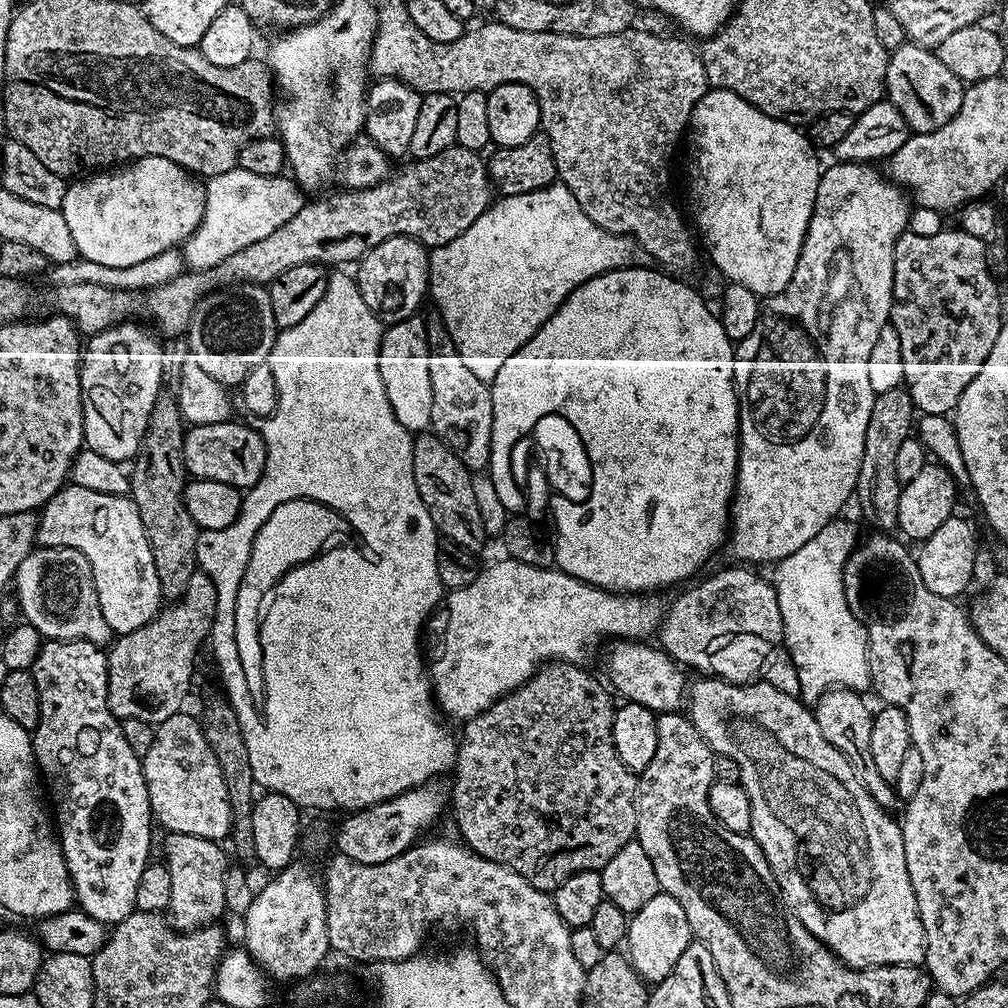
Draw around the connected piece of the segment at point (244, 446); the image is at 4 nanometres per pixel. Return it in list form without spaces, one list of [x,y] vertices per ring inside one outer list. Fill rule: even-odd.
[[[235,419],[216,422],[213,425],[192,426],[184,434],[184,466],[189,477],[210,482],[226,482],[241,490],[253,488],[262,478],[262,470],[266,466],[266,446],[259,431],[248,424],[235,424]]]

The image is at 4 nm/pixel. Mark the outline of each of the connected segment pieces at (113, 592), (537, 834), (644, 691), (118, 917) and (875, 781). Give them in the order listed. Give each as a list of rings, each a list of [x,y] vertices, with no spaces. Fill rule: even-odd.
[[[69,483],[39,509],[35,543],[46,548],[73,548],[84,555],[90,562],[102,618],[116,636],[129,636],[138,626],[156,619],[162,597],[138,506],[127,495],[120,495]]]
[[[549,662],[539,668],[522,686],[518,686],[513,692],[508,692],[499,700],[486,709],[482,714],[478,714],[472,720],[467,721],[463,725],[464,737],[459,737],[458,747],[456,750],[456,763],[454,765],[454,773],[456,772],[456,781],[452,784],[452,792],[450,788],[450,812],[452,808],[452,816],[456,819],[456,828],[460,831],[459,839],[467,846],[471,852],[476,852],[482,858],[493,860],[499,864],[504,864],[510,870],[514,870],[522,878],[526,878],[526,882],[530,882],[538,890],[546,893],[555,892],[558,885],[566,882],[566,878],[570,878],[579,872],[599,872],[601,868],[606,866],[606,862],[610,862],[610,858],[614,858],[614,854],[618,854],[618,850],[622,850],[622,846],[629,844],[636,835],[636,797],[638,795],[638,776],[637,773],[630,771],[622,762],[622,758],[618,758],[618,754],[614,750],[614,738],[612,737],[612,717],[614,715],[614,703],[608,697],[609,689],[603,683],[599,684],[590,673],[587,667],[578,664],[569,664],[567,662]]]
[[[616,640],[609,643],[607,648],[608,653],[604,656],[604,668],[608,671],[607,683],[613,689],[616,687],[624,695],[625,701],[646,706],[657,714],[675,712],[685,703],[686,680],[684,684],[683,676],[685,673],[681,665],[677,664],[663,648],[659,646],[651,648],[648,642],[638,640]]]
[[[45,639],[40,645],[40,650],[33,662],[31,669],[34,678],[34,686],[38,688],[38,702],[40,703],[40,717],[35,728],[31,729],[32,749],[36,755],[36,766],[43,783],[52,791],[52,800],[56,803],[54,808],[54,820],[58,825],[60,848],[64,852],[64,861],[68,867],[68,873],[72,879],[72,890],[75,903],[79,911],[90,914],[98,922],[105,926],[115,926],[122,923],[125,918],[137,907],[136,895],[140,892],[140,879],[148,868],[148,854],[152,850],[152,828],[154,829],[154,817],[150,798],[146,790],[146,778],[141,757],[130,750],[126,738],[122,734],[120,721],[108,708],[108,658],[105,649],[99,644],[89,640],[49,640]]]
[[[831,688],[820,695],[814,704],[818,730],[826,738],[826,742],[830,742],[830,746],[834,746],[848,759],[858,782],[866,786],[870,798],[874,798],[874,802],[878,802],[884,808],[892,810],[895,809],[895,804],[898,804],[898,797],[895,787],[888,784],[886,778],[882,778],[874,766],[874,758],[870,755],[870,726],[874,712],[864,705],[860,696],[863,695],[859,691],[850,688]]]

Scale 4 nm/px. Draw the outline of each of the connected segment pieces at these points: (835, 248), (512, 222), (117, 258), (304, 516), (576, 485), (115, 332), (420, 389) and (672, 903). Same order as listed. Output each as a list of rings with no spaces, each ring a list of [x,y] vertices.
[[[832,162],[832,165],[825,167],[820,174],[818,182],[818,194],[814,202],[814,210],[812,217],[808,223],[806,230],[806,238],[802,242],[802,254],[798,254],[798,266],[794,266],[794,278],[790,278],[790,282],[786,286],[786,290],[782,290],[777,296],[763,297],[762,307],[757,318],[757,324],[754,326],[753,332],[745,339],[735,345],[734,351],[734,382],[736,383],[736,400],[740,403],[740,461],[736,467],[736,494],[730,509],[730,535],[726,540],[726,548],[732,551],[733,561],[743,562],[748,566],[760,566],[756,564],[775,565],[777,562],[786,559],[790,554],[794,554],[794,550],[799,550],[800,547],[806,546],[806,542],[810,542],[810,538],[814,538],[814,534],[818,534],[818,530],[822,530],[822,526],[826,526],[830,521],[837,519],[841,515],[840,512],[844,508],[844,503],[847,500],[853,499],[856,491],[856,483],[858,482],[858,474],[860,473],[860,463],[862,462],[862,450],[866,442],[866,426],[870,426],[870,410],[874,410],[874,398],[877,394],[877,389],[872,388],[872,351],[876,348],[876,343],[880,340],[880,335],[883,334],[884,328],[889,327],[890,317],[892,314],[892,283],[894,282],[894,246],[898,242],[898,238],[909,227],[908,224],[908,200],[905,189],[899,184],[893,182],[887,175],[875,172],[875,167],[868,164],[845,164],[843,162]]]
[[[553,182],[547,188],[539,188],[517,196],[506,196],[499,202],[488,207],[480,215],[478,222],[474,222],[474,226],[470,226],[470,230],[466,230],[463,236],[454,238],[454,242],[446,242],[442,246],[433,248],[430,252],[431,267],[433,269],[444,268],[445,313],[443,312],[443,315],[446,317],[448,332],[452,335],[452,341],[458,346],[458,354],[462,354],[462,362],[466,362],[466,367],[474,374],[478,374],[478,378],[482,378],[485,382],[491,382],[498,374],[498,370],[502,370],[502,366],[506,362],[506,358],[510,358],[510,354],[514,354],[527,340],[534,338],[537,330],[560,309],[564,299],[574,289],[590,282],[590,278],[598,278],[598,274],[606,274],[610,270],[637,267],[641,263],[640,256],[642,257],[640,245],[631,236],[610,234],[606,230],[602,230],[602,226],[594,226],[594,222],[590,222],[590,218],[586,218],[586,210],[582,210],[582,206],[578,206],[578,198],[574,198],[574,194],[570,194],[570,190],[565,184]]]
[[[142,157],[112,171],[100,170],[73,179],[65,187],[60,211],[64,213],[70,238],[81,257],[104,268],[136,268],[170,251],[175,244],[176,247],[183,245],[195,232],[204,215],[204,189],[205,185],[179,164],[162,157]]]
[[[291,500],[282,502],[266,522],[258,530],[250,550],[250,562],[246,562],[246,574],[242,574],[242,582],[238,582],[238,598],[234,601],[234,646],[238,646],[238,662],[242,662],[242,674],[246,678],[246,690],[250,690],[250,698],[260,702],[264,698],[264,671],[262,670],[262,642],[260,641],[260,621],[266,607],[266,601],[275,593],[276,585],[291,568],[305,564],[308,560],[325,551],[327,540],[332,540],[345,527],[344,518],[330,506],[319,504],[317,500]]]
[[[542,410],[541,416],[534,418],[534,426],[530,426],[526,432],[519,432],[513,450],[503,455],[502,459],[514,474],[516,489],[521,498],[527,503],[529,500],[536,504],[539,500],[547,501],[560,493],[568,498],[581,495],[580,475],[591,473],[592,470],[588,465],[587,448],[588,443],[582,434],[569,430],[558,412]]]
[[[139,323],[116,324],[112,328],[89,335],[83,345],[80,362],[85,445],[102,454],[102,458],[117,462],[131,461],[140,451],[140,443],[150,422],[150,410],[154,410],[154,402],[162,395],[160,383],[164,380],[164,352],[160,349],[161,341],[136,324]]]
[[[417,314],[385,327],[380,337],[380,377],[384,393],[400,425],[413,434],[429,431],[432,422],[434,394],[430,390],[430,354],[427,343],[422,342],[427,334],[425,317]]]
[[[659,891],[654,898],[650,898],[650,902],[646,902],[646,906],[642,906],[642,910],[631,913],[626,955],[645,982],[659,982],[671,974],[674,962],[682,958],[682,950],[686,950],[686,946],[692,943],[693,939],[686,910],[682,910],[682,906],[673,896]]]

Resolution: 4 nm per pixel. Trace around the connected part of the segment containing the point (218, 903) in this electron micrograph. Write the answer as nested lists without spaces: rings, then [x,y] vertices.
[[[169,832],[163,837],[164,860],[168,863],[168,908],[170,923],[173,928],[181,932],[193,932],[195,928],[206,928],[217,923],[220,915],[225,915],[224,899],[226,874],[230,867],[230,861],[224,857],[224,852],[219,843],[206,838],[194,838],[194,834],[178,834]]]

